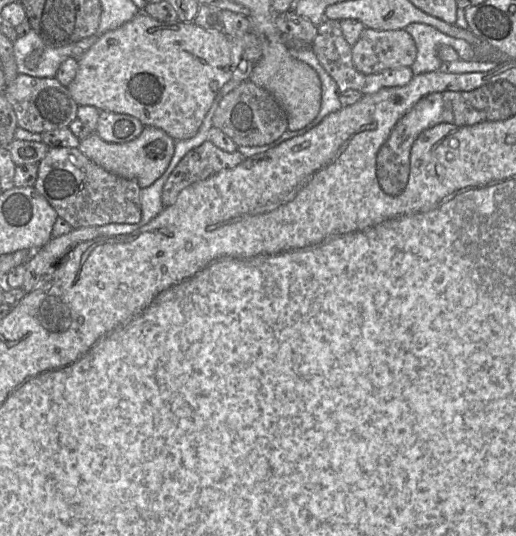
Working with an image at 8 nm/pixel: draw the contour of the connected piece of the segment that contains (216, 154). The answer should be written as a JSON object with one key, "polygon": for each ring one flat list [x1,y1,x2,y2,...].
{"polygon":[[205,141,189,151,168,177,162,191,164,207,173,204,186,187,220,171,232,169,246,159,239,151,229,153]]}

